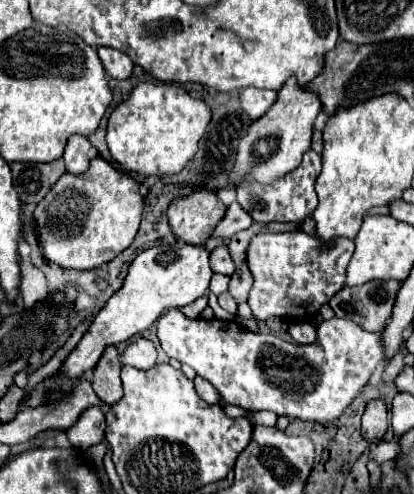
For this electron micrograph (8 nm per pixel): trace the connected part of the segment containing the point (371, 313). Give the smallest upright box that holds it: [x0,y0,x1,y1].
[328,280,398,332]

